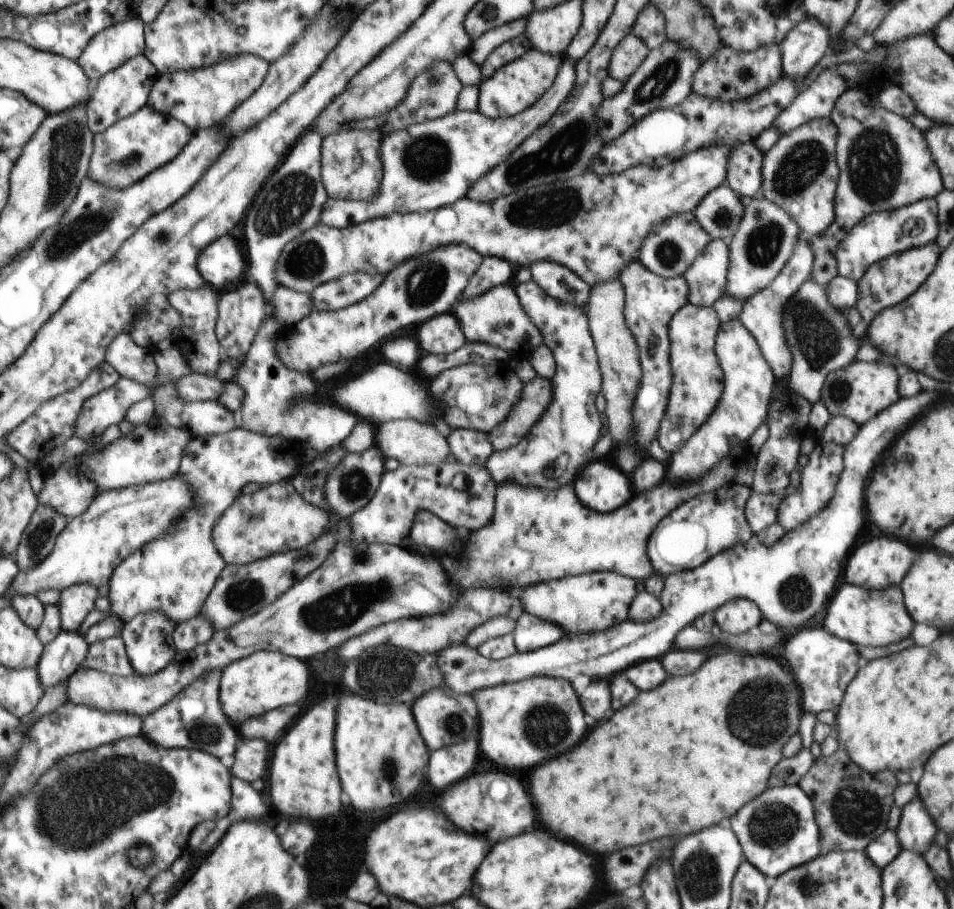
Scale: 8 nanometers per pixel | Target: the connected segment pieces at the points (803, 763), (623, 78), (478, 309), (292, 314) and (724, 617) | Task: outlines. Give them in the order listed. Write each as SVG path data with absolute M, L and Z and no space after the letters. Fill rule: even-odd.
M802 747L796 756L792 758L782 758L770 778L768 778L768 787L779 787L784 785L798 785L800 778L804 776L814 762L814 756L810 753L810 749Z
M634 33L627 34L612 51L608 76L625 83L649 55L649 48Z
M500 285L490 288L478 298L456 301L450 310L460 322L464 336L468 342L481 342L501 349L514 358L529 360L534 350L544 344L539 328L530 320L518 300L518 294L510 286Z
M283 286L274 290L271 312L274 312L276 320L280 320L286 326L300 322L313 309L312 297L309 294L300 294Z
M730 600L713 612L713 619L722 632L731 635L744 634L760 624L763 619L758 605L751 600Z

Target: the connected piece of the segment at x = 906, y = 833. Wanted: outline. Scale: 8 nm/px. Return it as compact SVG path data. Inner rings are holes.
M918 798L901 808L900 822L895 830L902 850L921 855L935 843L937 833L934 821L922 806L924 804Z

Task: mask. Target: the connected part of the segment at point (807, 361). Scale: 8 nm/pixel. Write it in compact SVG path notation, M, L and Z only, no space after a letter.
M811 278L786 302L782 312L782 328L788 350L792 354L789 386L813 407L821 399L822 387L828 374L854 361L863 338L856 338L850 332L846 316L840 314L834 306L830 306L824 287Z

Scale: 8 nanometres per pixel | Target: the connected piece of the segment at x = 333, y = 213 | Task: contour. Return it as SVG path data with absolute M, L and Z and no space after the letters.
M563 56L562 66L553 85L549 86L532 108L527 108L516 116L492 120L480 111L456 109L438 120L419 122L407 129L383 134L380 140L383 178L378 194L372 201L328 198L324 203L320 223L328 228L341 229L394 213L426 213L454 204L465 197L474 182L480 180L488 170L504 162L504 158L508 158L530 134L535 133L556 114L560 105L574 90L574 82L574 62Z

